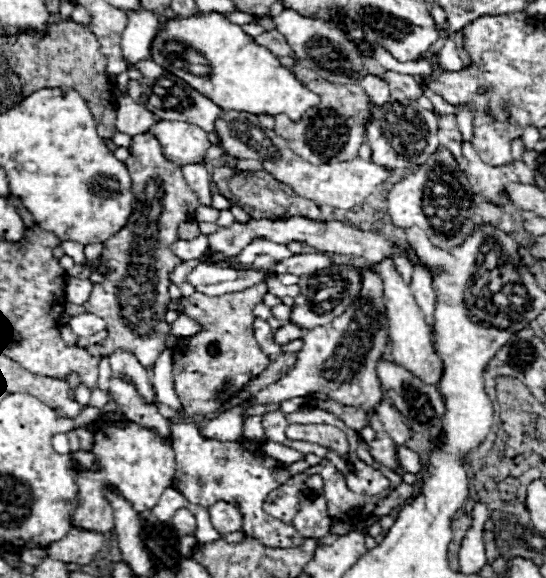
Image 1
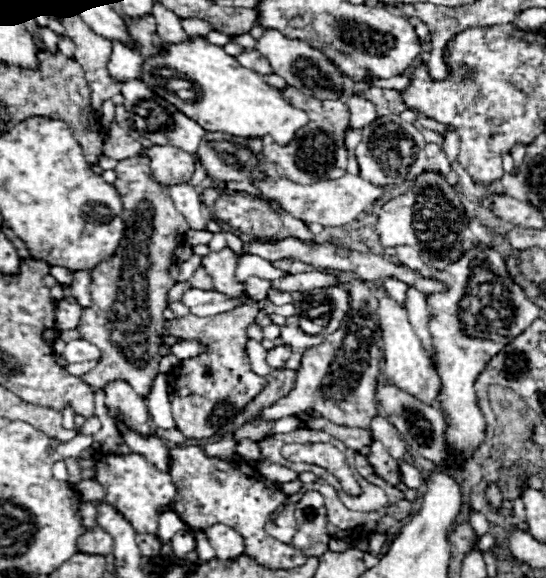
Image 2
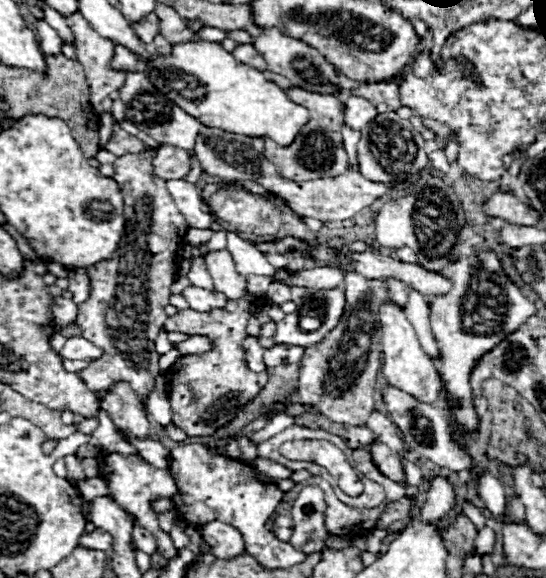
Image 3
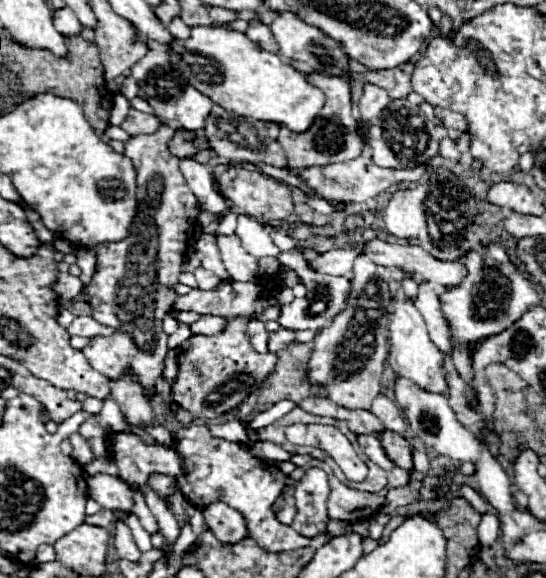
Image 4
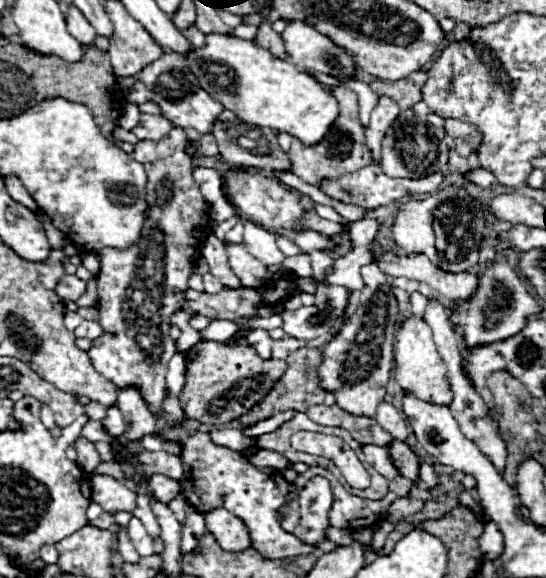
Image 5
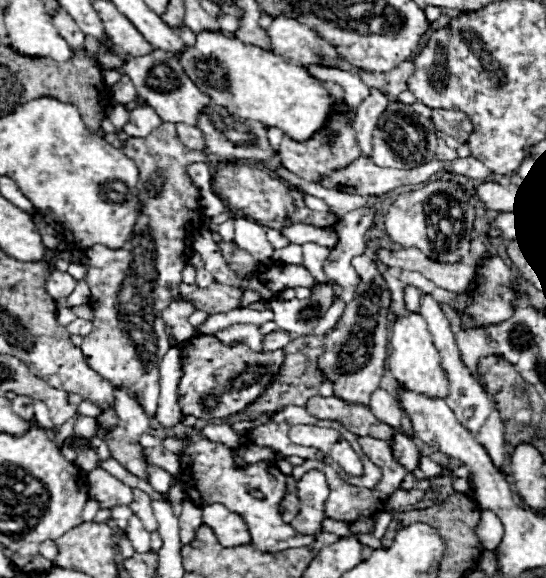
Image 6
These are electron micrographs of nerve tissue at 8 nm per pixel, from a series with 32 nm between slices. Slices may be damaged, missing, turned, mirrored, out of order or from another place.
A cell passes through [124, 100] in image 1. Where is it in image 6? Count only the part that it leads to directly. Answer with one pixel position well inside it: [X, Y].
[144, 120]

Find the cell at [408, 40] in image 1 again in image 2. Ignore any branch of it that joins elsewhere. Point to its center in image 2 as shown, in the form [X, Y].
[315, 8]

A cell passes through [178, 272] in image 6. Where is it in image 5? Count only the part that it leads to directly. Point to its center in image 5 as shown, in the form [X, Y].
[138, 290]

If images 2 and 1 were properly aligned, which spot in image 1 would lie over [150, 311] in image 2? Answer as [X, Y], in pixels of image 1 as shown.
[158, 287]

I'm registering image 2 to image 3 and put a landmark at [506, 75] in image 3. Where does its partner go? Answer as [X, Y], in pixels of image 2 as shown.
[506, 78]

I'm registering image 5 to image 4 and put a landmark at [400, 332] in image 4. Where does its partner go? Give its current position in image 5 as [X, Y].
[406, 342]

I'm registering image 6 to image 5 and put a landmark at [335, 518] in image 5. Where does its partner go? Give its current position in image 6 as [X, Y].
[333, 510]

